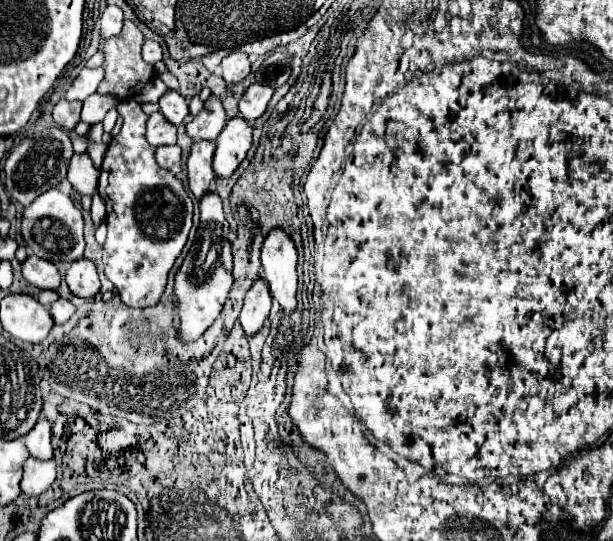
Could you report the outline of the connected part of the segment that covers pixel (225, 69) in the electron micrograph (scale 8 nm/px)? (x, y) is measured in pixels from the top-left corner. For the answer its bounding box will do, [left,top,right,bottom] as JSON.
[221,52,251,84]

